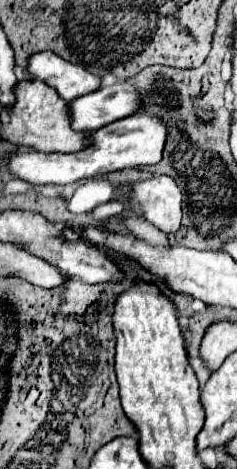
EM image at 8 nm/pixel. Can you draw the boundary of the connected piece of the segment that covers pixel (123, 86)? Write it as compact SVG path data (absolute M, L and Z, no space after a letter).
M126 81L76 97L68 103L68 117L74 131L92 133L112 121L138 111L138 91Z

